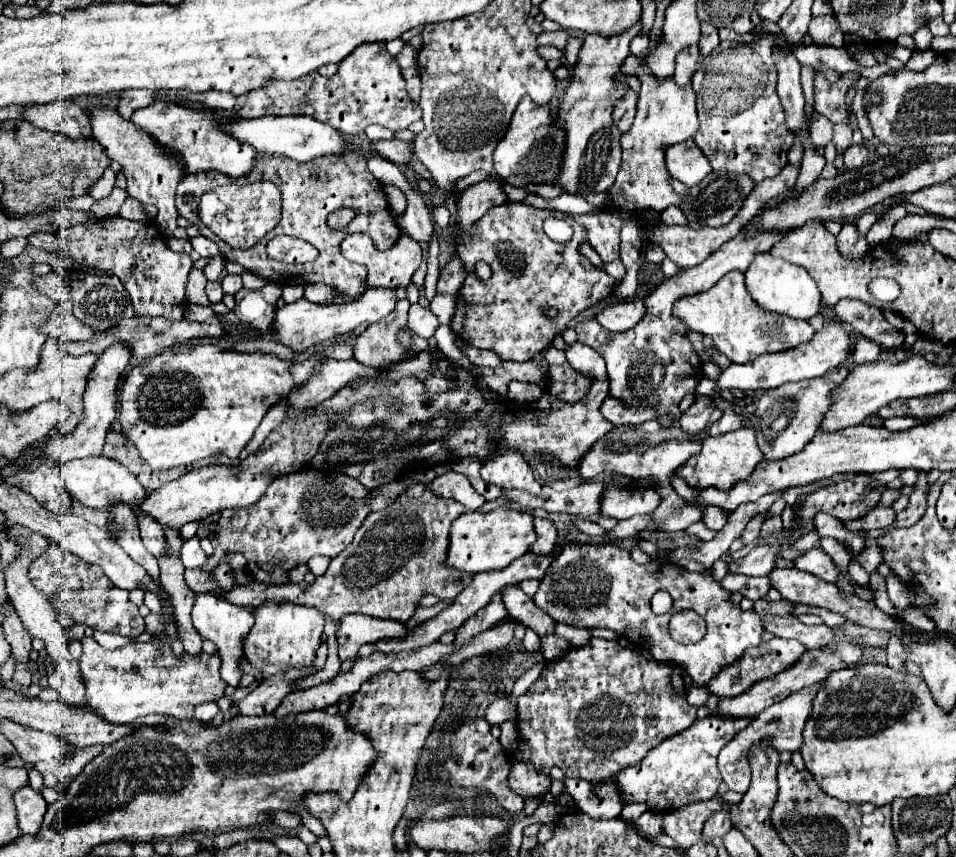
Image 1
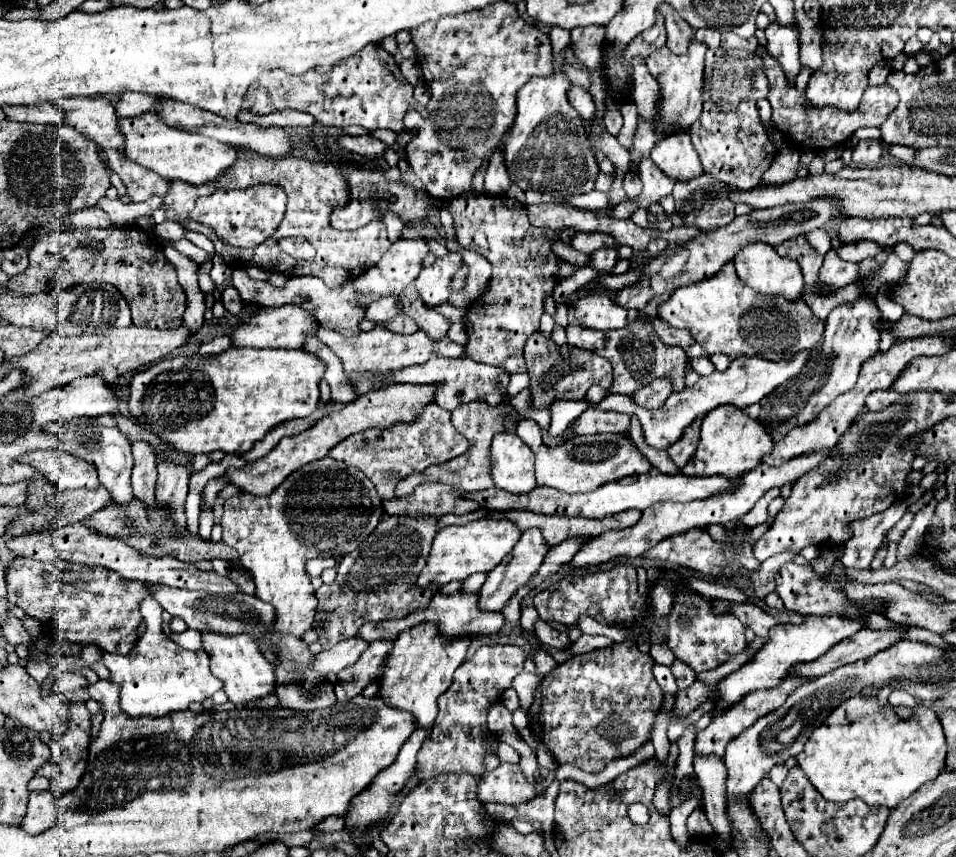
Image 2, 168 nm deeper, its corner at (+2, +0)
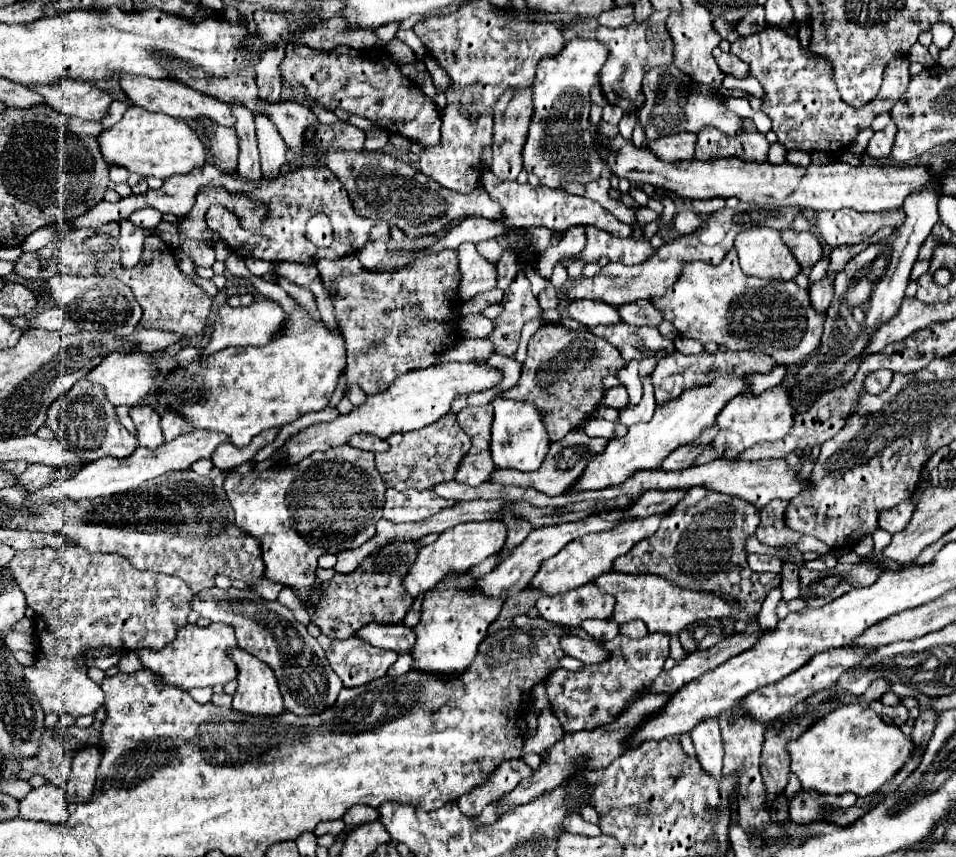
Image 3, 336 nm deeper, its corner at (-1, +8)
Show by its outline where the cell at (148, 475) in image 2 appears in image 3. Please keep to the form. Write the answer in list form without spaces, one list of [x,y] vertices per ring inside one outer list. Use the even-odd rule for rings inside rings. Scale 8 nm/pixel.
[[[135,407],[131,411],[131,419],[137,427],[137,439],[141,447],[153,449],[159,447],[163,443],[163,435],[161,435],[161,427],[159,427],[159,415],[149,409],[149,407]]]

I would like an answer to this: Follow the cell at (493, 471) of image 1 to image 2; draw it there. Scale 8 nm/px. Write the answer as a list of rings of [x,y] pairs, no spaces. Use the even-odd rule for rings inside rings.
[[[498,433],[492,439],[492,479],[508,493],[528,493],[536,487],[534,453],[516,433]]]

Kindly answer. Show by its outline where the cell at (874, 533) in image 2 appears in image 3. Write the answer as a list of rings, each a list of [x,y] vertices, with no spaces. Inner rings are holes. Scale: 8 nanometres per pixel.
[[[907,499],[907,501],[899,503],[899,507],[893,507],[893,511],[883,511],[883,515],[879,515],[879,529],[887,531],[891,535],[899,533],[909,523],[913,509],[915,509],[913,501]]]

